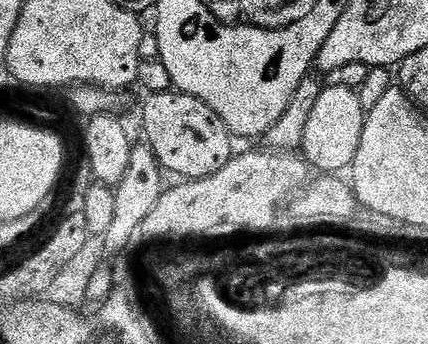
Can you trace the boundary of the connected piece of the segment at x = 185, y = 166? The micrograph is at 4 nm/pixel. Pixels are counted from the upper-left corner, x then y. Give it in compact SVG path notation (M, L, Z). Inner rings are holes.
M180 92L170 93L151 94L143 102L143 130L147 133L146 145L150 146L152 152L157 156L159 165L168 175L180 174L178 177L183 180L213 176L213 172L225 168L225 164L233 156L231 131L213 112L213 108L209 108L201 100Z

